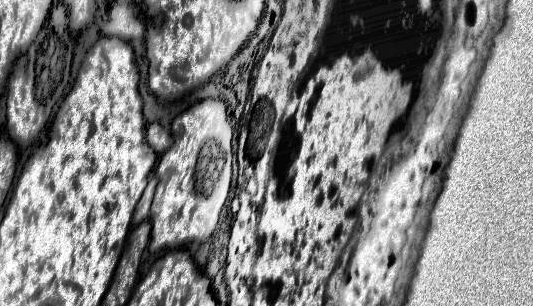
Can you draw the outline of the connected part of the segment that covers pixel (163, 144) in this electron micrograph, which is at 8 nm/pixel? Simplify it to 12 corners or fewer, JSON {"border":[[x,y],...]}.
{"border":[[150,123],[146,141],[162,155],[172,145],[172,135],[160,123]]}

